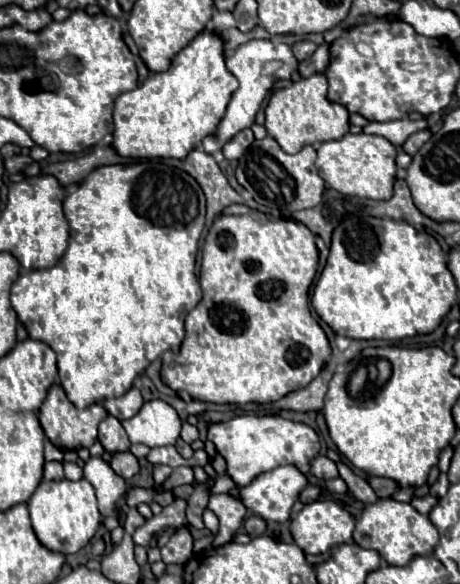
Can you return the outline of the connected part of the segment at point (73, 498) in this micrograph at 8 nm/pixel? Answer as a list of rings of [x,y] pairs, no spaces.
[[[66,478],[52,480],[52,482],[42,480],[36,492],[28,500],[28,510],[32,518],[32,528],[38,540],[46,548],[62,552],[62,554],[72,554],[84,548],[92,540],[92,536],[96,534],[102,522],[102,514],[96,504],[96,492],[86,478],[76,482]]]

